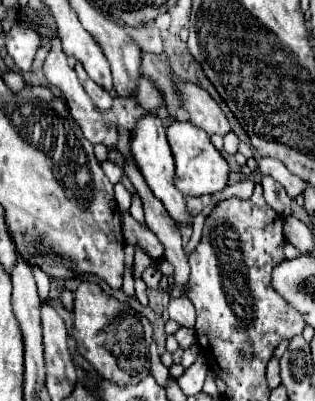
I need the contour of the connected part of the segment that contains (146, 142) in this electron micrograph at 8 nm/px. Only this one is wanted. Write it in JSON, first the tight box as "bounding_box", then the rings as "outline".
{"bounding_box":[130,113,194,225],"outline":[[[150,113],[142,119],[138,119],[138,125],[130,137],[130,151],[132,151],[132,157],[138,165],[138,169],[142,171],[148,187],[162,201],[162,205],[166,207],[166,211],[174,219],[174,223],[176,225],[192,225],[194,219],[186,207],[186,197],[174,187],[174,159],[172,159],[170,145],[166,141],[166,127],[162,125],[162,121],[156,115]]]}

